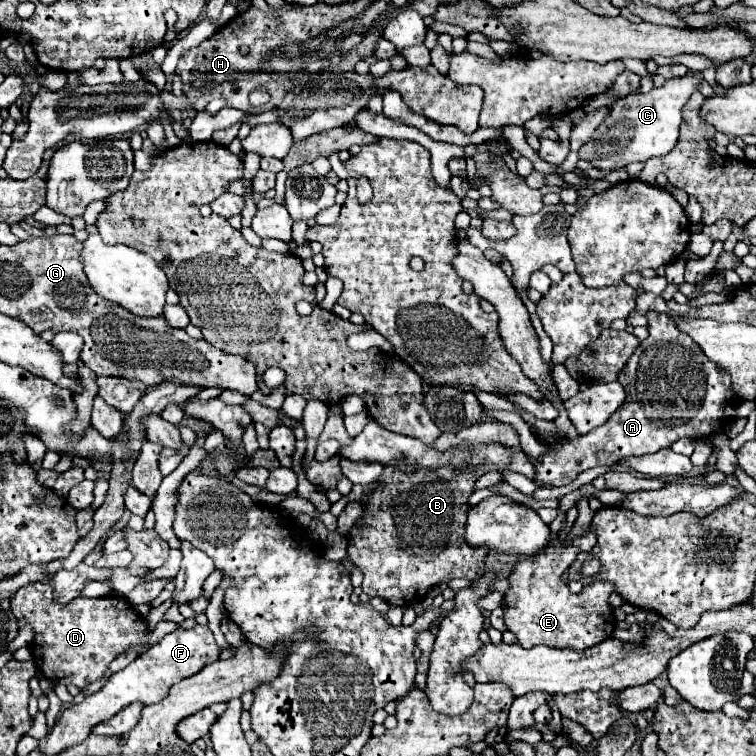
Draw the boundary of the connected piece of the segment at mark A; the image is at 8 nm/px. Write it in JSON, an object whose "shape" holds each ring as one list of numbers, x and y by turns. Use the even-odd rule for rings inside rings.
{"shape":[[647,311,645,317,649,337,639,343,619,373,619,383,627,391,623,407,619,407,605,425,587,435,571,441,561,439,557,445,549,445,547,453,539,459,529,459,535,467,533,481,537,487,567,485,585,469,613,465,631,455,655,453,683,437,707,439,709,435,721,433,731,421,739,399,733,395,729,373,705,359,705,353,689,335,679,331,669,315]]}

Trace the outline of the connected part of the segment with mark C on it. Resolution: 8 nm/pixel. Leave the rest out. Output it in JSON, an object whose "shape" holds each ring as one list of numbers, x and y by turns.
{"shape":[[687,75,669,79,663,87,651,89,649,93,633,93,625,99,617,99,617,103,613,103,613,111,609,111,609,119,597,127,597,135,593,135,589,143,581,145,579,159,589,161,601,171,613,171,635,161,647,161,649,157,669,153,679,137,681,109,695,91,697,83,699,75]]}

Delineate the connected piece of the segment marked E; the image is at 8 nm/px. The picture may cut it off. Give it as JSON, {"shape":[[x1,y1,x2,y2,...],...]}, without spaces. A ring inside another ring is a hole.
{"shape":[[589,527,581,537,569,539,569,533,553,537,541,555,517,559,507,579,509,589,503,597,503,611,505,625,517,635,521,647,593,647,613,637,615,617,609,595,615,591,614,585,609,581,594,581,584,586,579,594,572,593,567,587,569,565,581,551,591,551,595,543,597,539]]}

